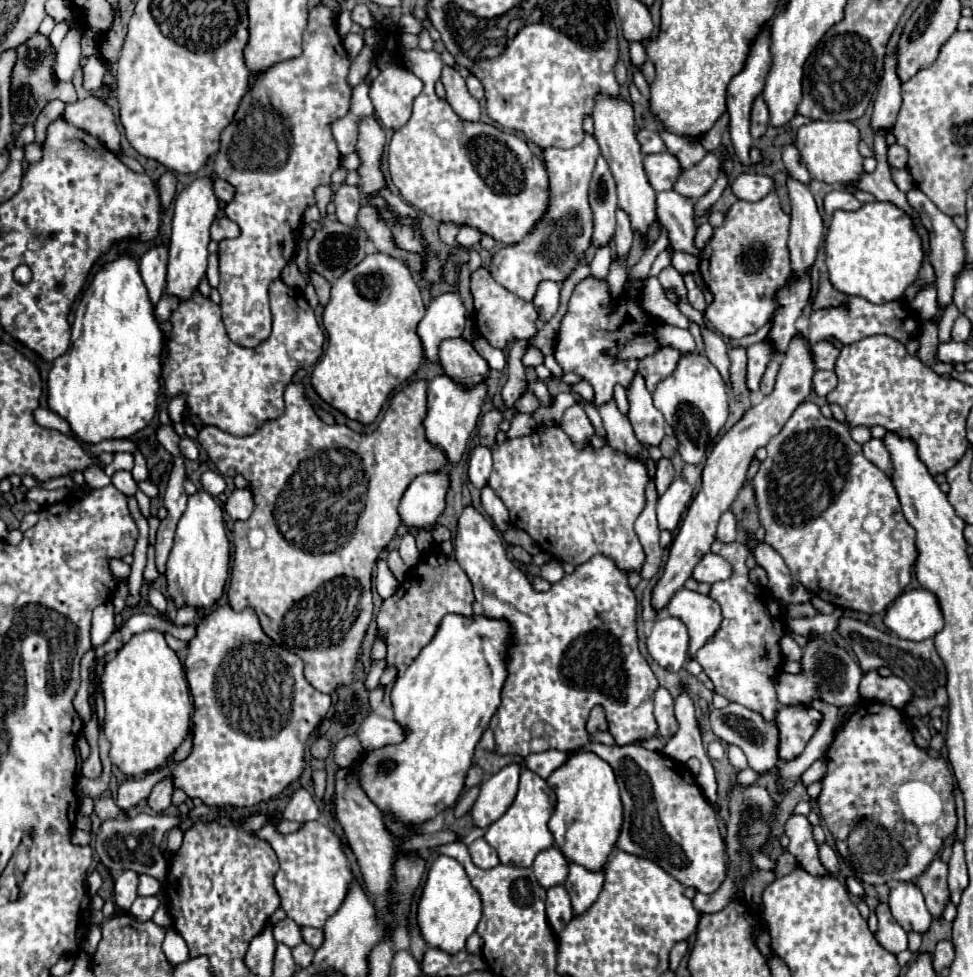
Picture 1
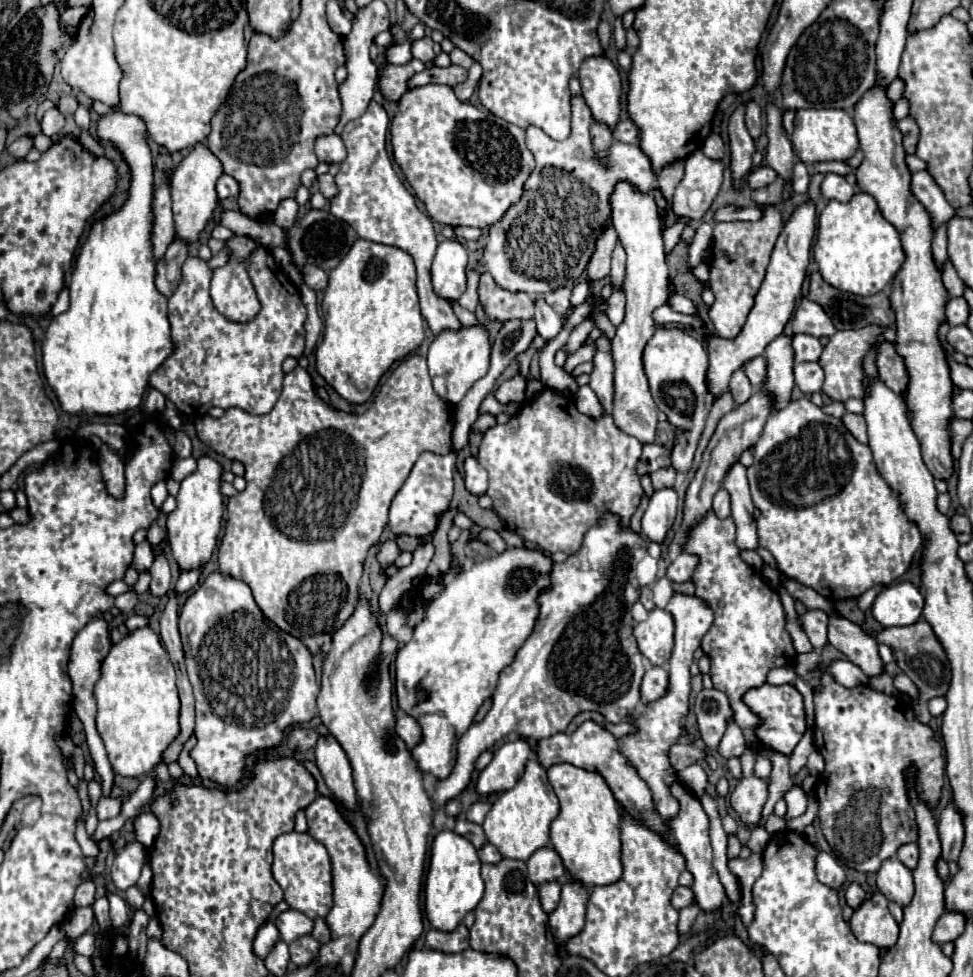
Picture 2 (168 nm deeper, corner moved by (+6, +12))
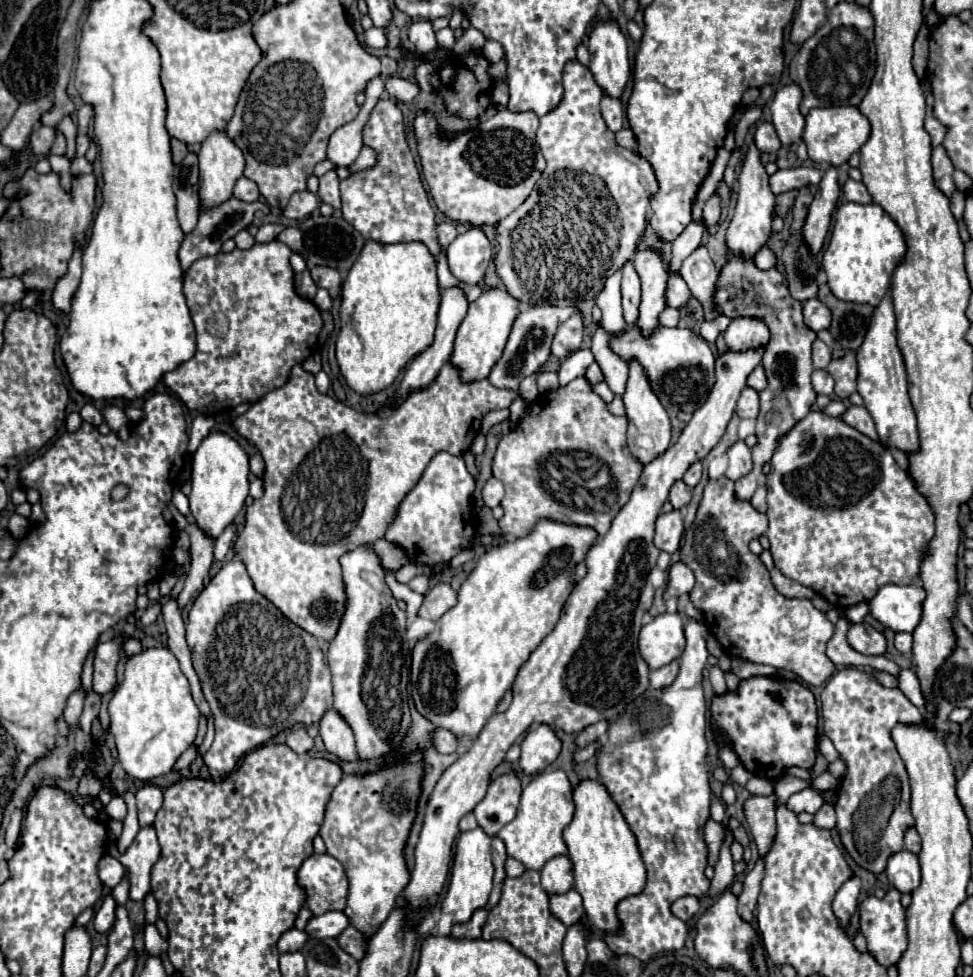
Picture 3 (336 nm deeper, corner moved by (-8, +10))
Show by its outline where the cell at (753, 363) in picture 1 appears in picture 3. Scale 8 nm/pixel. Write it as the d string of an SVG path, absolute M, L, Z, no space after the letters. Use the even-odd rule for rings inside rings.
M744 388L740 398L738 398L738 404L736 404L736 414L740 418L756 418L758 416L758 410L760 410L760 404L758 404L758 392L752 390L752 388Z

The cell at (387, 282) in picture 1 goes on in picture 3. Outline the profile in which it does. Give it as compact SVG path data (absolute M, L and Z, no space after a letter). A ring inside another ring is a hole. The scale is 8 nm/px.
M368 240L350 268L346 282L342 284L340 304L340 334L336 340L336 360L352 390L358 394L370 394L390 386L400 370L434 340L436 316L440 306L440 288L436 278L436 258L422 242L404 244L378 244Z

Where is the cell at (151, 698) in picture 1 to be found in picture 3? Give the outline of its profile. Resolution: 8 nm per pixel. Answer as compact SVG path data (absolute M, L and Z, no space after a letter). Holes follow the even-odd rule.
M160 646L144 650L126 662L124 680L110 704L110 728L116 738L118 762L134 780L152 780L168 774L178 756L194 744L200 710L192 700L190 684L176 656Z

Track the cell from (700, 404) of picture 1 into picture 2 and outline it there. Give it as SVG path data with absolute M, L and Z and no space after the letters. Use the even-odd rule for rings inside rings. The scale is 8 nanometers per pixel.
M658 326L644 348L644 370L656 406L668 416L668 422L674 428L672 466L676 470L688 470L714 402L714 394L708 384L708 352L690 334L678 328Z

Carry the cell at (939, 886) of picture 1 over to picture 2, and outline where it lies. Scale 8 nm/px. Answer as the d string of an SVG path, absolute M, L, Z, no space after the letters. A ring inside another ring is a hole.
M906 844L898 850L898 860L902 860L902 864L908 868L908 870L914 870L918 866L918 860L920 860L920 850L916 844Z

